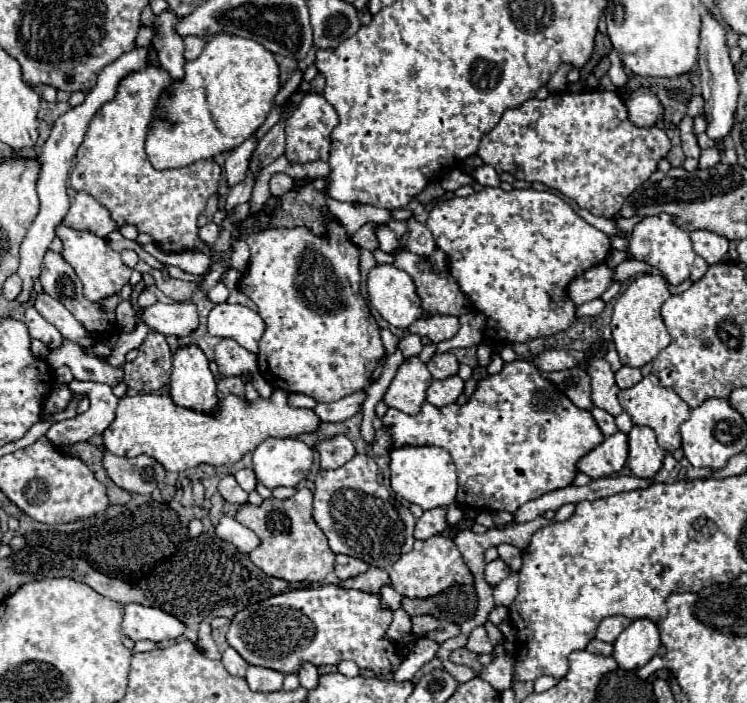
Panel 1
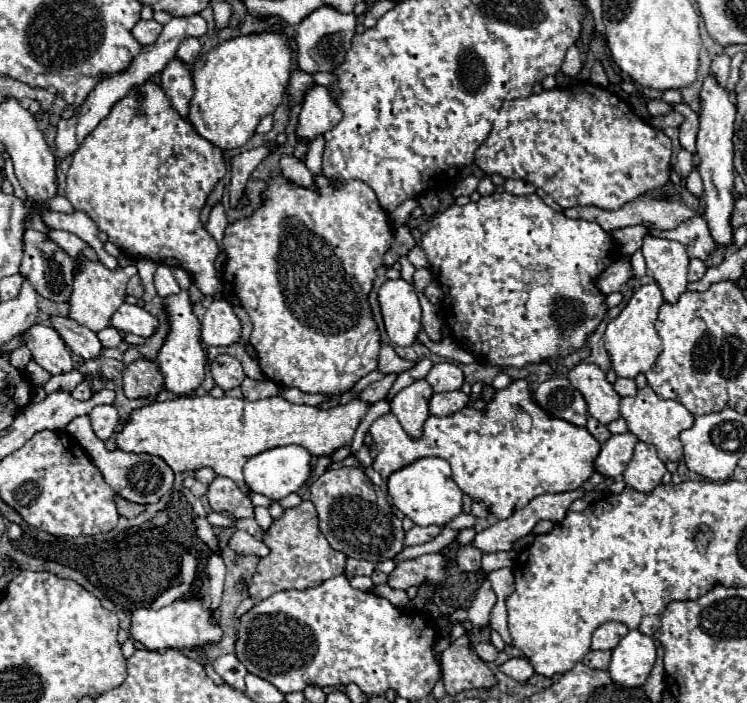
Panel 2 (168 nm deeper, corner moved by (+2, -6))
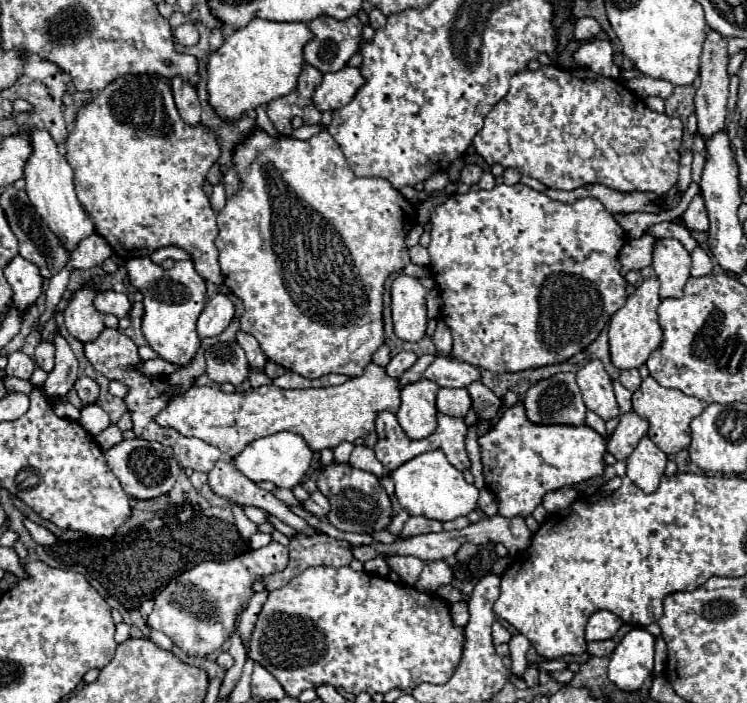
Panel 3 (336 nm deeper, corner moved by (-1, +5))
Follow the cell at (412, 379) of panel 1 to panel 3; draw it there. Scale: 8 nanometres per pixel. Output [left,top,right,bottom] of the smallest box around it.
[397,379,439,439]

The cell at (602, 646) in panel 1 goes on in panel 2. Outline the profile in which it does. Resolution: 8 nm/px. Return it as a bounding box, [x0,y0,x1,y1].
[584,650,610,670]

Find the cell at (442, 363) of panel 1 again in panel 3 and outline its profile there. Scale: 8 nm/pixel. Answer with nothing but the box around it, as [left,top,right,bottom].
[423,357,481,389]

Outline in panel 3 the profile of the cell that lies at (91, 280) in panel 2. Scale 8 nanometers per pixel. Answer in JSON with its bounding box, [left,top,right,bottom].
[63,287,105,345]

